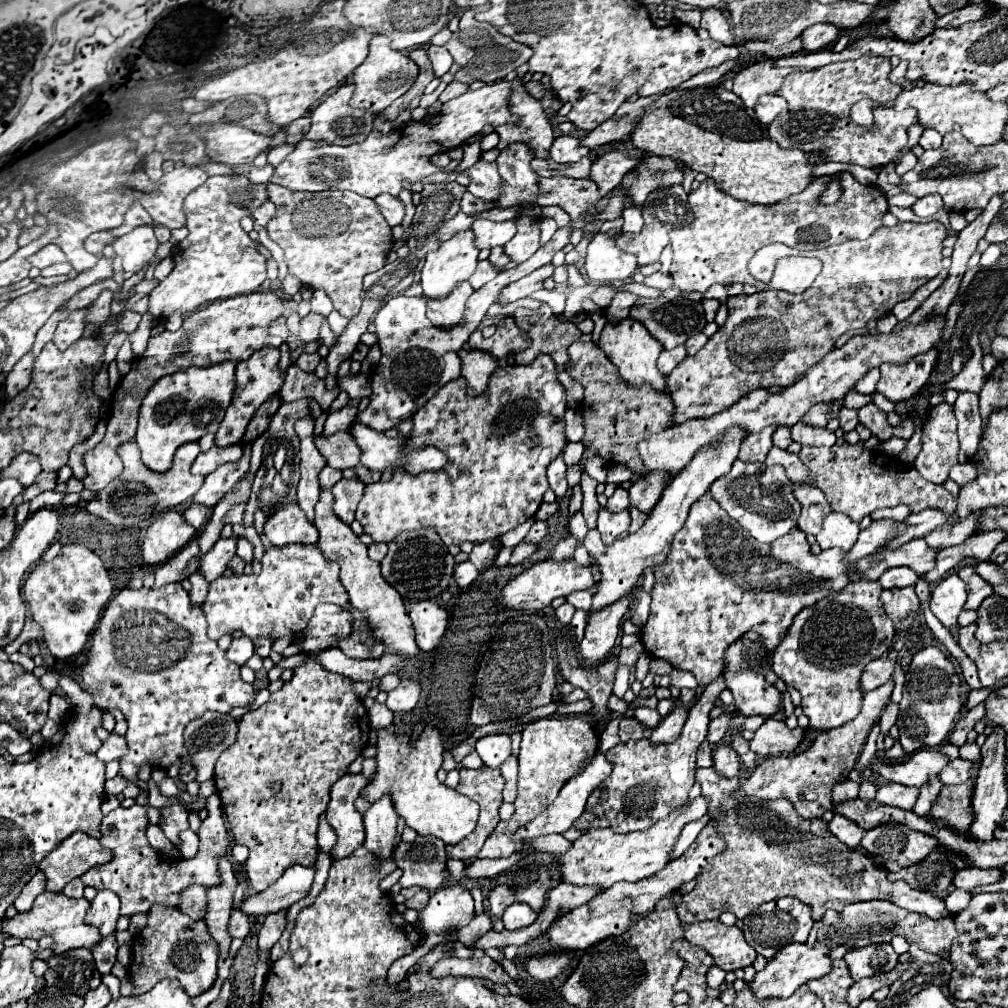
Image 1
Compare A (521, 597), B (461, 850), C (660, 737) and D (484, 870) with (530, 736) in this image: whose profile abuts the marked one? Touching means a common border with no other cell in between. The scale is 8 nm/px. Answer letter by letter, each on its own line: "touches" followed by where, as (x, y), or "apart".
A: apart
B: touches (487, 838)
C: apart
D: touches (499, 857)

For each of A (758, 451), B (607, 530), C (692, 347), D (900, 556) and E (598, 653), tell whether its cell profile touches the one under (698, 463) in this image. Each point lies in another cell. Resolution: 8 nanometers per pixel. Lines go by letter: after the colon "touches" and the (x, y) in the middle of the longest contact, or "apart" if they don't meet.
A: touches (740, 446)
B: touches (603, 541)
C: apart
D: touches (679, 529)
E: touches (609, 604)

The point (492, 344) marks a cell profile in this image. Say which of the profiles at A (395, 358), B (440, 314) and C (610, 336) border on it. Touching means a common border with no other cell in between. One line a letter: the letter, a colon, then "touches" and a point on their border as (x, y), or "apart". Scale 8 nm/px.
A: touches (475, 329)
B: apart
C: apart

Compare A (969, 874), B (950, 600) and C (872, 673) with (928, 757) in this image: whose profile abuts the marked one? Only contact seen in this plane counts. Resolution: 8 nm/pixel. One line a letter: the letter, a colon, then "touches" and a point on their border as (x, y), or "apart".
A: apart
B: apart
C: apart

